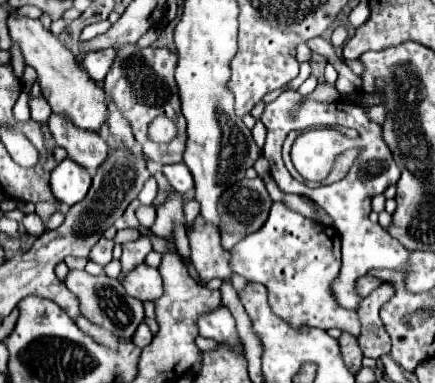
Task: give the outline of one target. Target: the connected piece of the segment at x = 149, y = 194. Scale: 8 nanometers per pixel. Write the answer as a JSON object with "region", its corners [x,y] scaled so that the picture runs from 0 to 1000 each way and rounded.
{"region":[[[340,465],[336,480],[331,480],[331,491],[326,491],[326,501],[322,501],[322,512],[317,512],[317,522],[326,533],[349,533],[354,517],[359,517],[359,507],[363,507],[363,480],[359,480],[354,465]]]}

